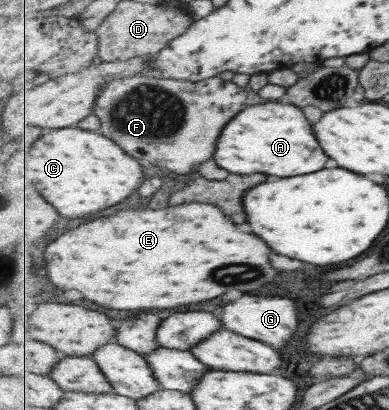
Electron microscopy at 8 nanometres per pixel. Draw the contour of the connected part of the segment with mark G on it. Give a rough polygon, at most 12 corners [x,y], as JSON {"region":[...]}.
{"region":[[244,295],[222,307],[229,330],[280,349],[300,327],[292,299]]}

